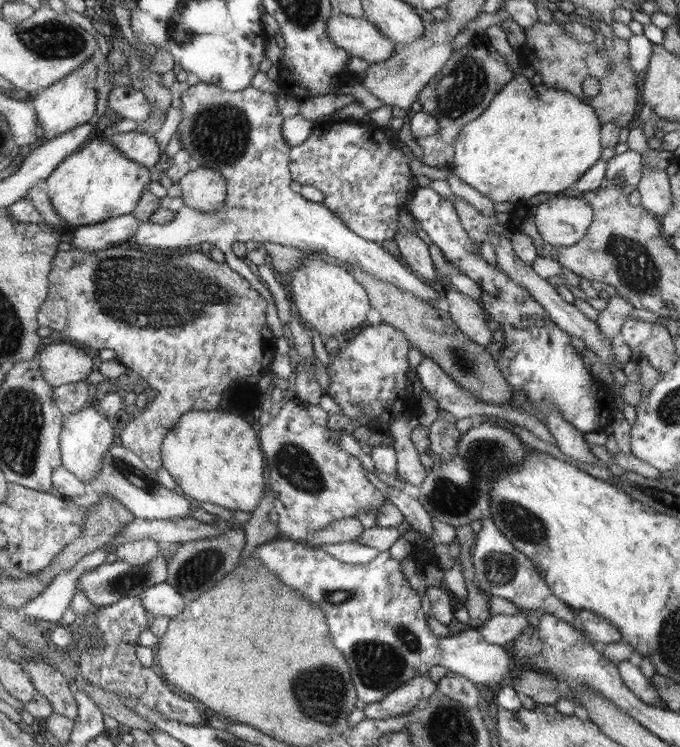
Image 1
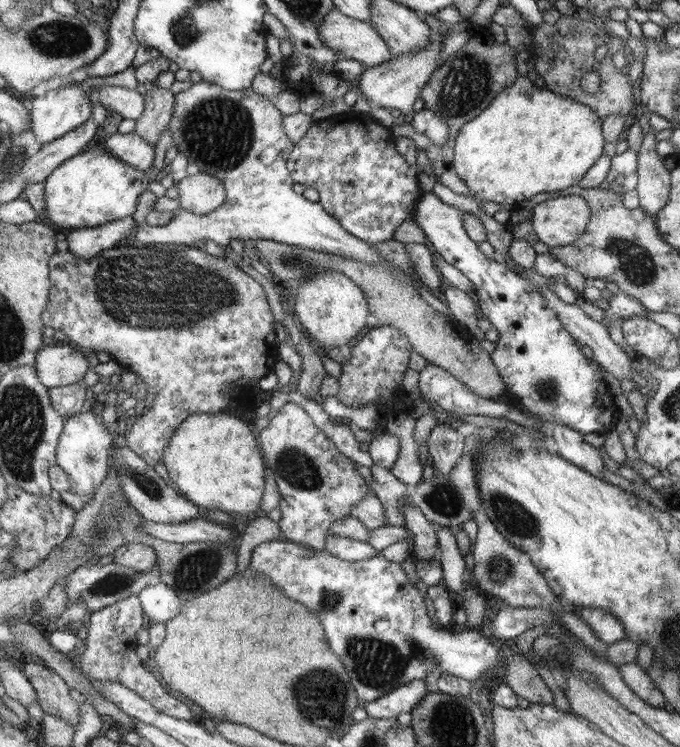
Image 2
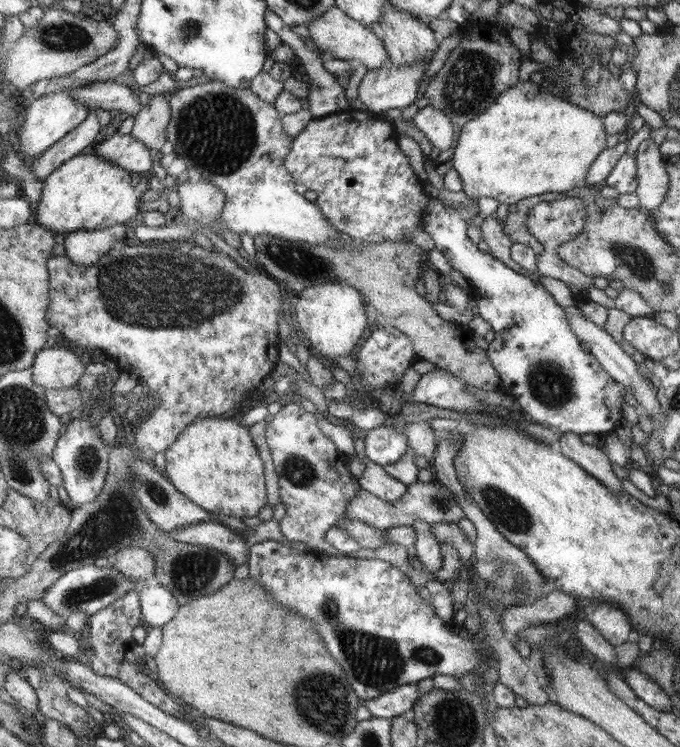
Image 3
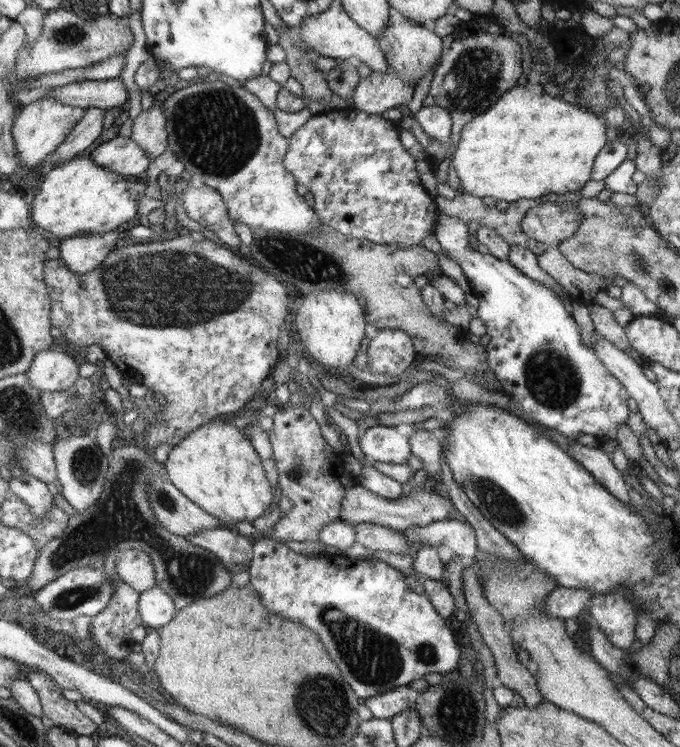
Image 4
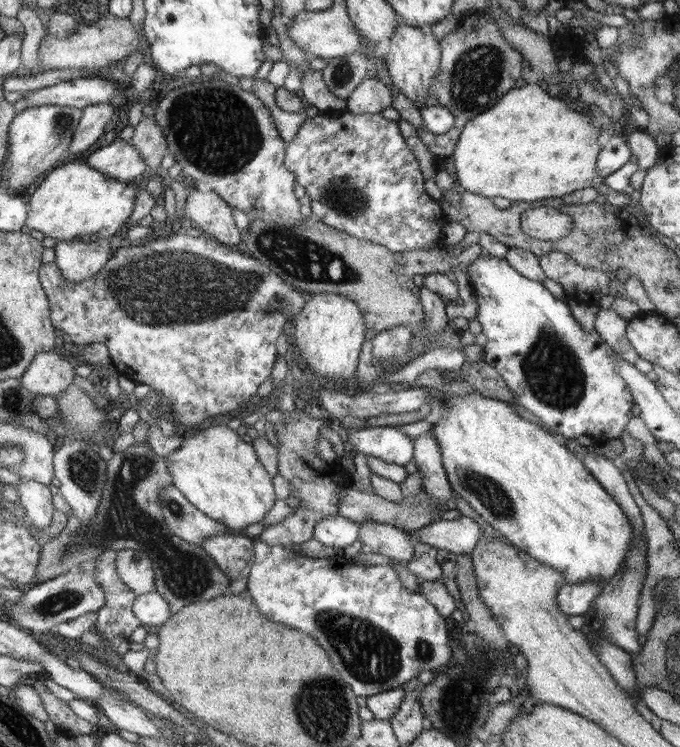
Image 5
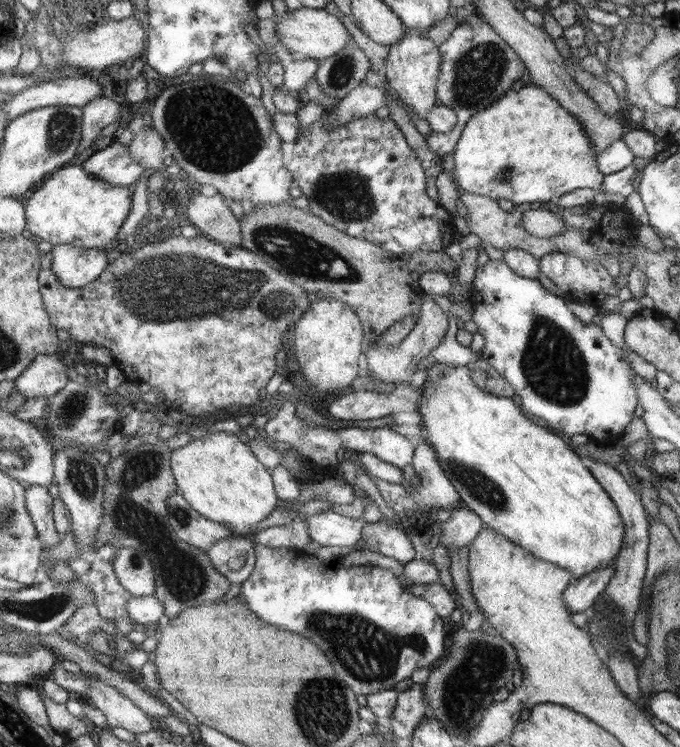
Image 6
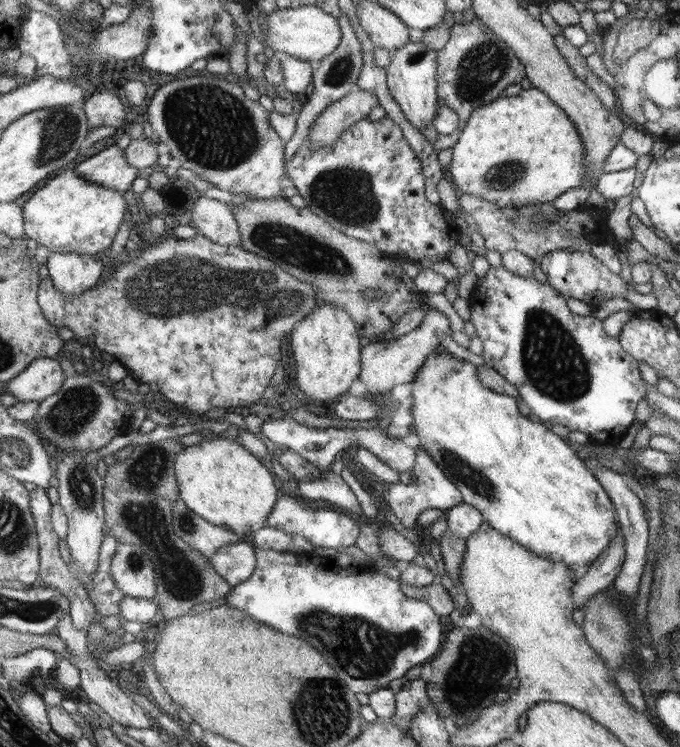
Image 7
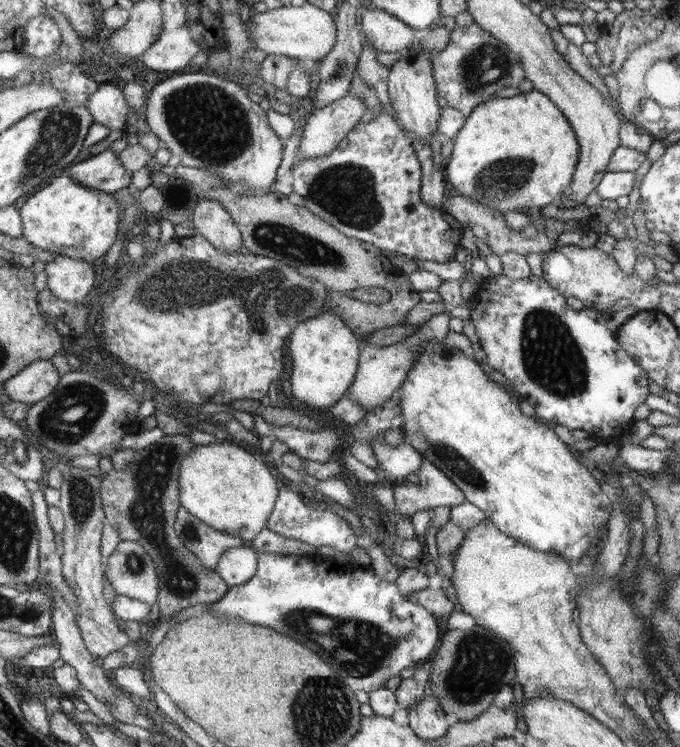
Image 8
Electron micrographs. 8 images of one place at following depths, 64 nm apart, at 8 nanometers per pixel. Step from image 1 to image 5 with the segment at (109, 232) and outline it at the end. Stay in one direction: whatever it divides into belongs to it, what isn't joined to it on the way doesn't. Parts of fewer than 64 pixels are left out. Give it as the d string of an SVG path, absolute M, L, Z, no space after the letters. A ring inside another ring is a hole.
M110 238L98 242L57 241L55 263L70 282L82 282L105 267L112 255Z

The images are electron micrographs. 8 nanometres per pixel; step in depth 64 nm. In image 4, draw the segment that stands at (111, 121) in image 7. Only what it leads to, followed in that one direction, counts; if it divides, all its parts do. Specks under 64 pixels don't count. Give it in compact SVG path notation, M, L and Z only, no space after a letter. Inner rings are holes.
M98 107L85 109L85 116L78 121L73 132L51 156L51 166L47 166L47 170L40 170L38 174L44 175L48 170L72 160L79 156L82 150L86 150L92 142L96 142L96 138L102 134L106 111Z

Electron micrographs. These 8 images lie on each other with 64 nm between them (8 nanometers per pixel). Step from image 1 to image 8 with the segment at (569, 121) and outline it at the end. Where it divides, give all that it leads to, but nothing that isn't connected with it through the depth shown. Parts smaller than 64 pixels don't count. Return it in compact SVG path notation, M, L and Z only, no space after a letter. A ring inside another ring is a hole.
M533 89L512 97L490 99L474 109L455 136L453 151L448 161L443 164L443 170L445 180L457 194L493 206L502 214L509 210L524 213L529 209L535 210L541 206L555 204L568 192L573 174L576 173L577 162L580 160L580 152L580 143L575 132L572 132L569 119L548 95Z

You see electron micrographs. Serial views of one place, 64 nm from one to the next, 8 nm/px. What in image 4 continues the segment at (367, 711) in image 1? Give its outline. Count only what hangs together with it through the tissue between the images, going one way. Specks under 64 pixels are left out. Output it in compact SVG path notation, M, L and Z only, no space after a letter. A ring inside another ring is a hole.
M410 685L387 690L385 693L365 699L365 705L371 710L373 718L392 719L410 707L408 690Z

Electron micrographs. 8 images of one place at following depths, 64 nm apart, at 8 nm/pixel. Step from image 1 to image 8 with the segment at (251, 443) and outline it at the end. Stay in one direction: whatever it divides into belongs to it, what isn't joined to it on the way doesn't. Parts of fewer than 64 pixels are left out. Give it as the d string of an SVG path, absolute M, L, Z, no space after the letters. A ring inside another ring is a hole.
M227 440L216 441L208 445L195 445L195 448L181 461L180 503L198 520L202 520L214 530L237 536L245 543L250 543L258 534L267 529L269 517L276 508L278 494L278 480L272 476L270 468L254 458L246 447Z

